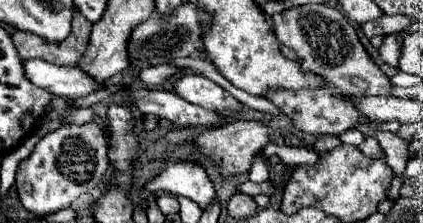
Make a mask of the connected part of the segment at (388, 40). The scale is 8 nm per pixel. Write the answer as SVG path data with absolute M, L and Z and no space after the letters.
M401 32L387 35L383 41L383 46L380 48L385 63L393 67L398 66L399 56L401 56L401 43L398 39L400 37Z

